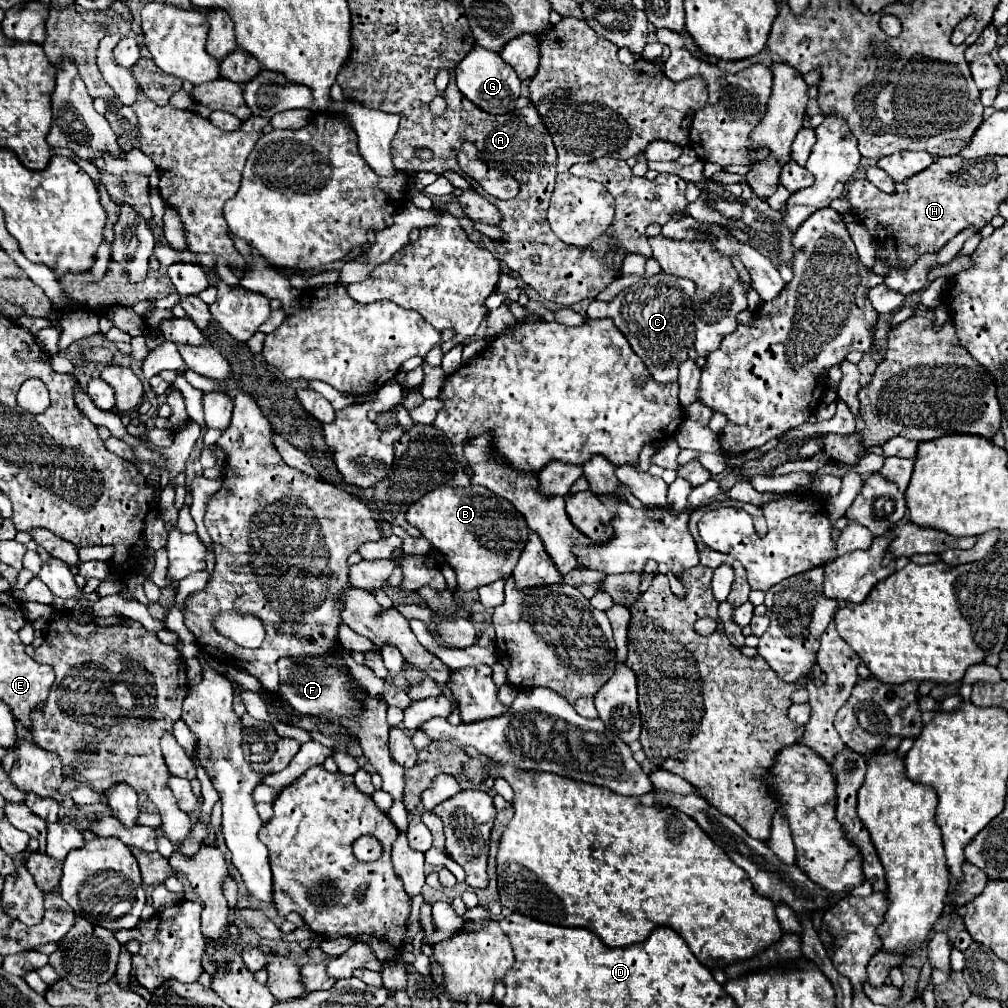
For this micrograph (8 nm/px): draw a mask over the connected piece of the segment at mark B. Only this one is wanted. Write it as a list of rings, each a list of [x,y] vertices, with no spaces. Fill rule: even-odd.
[[[444,486],[432,490],[408,508],[406,520],[444,554],[458,576],[458,588],[464,592],[508,578],[528,540],[524,516],[508,500],[492,494],[484,486],[468,486],[464,490]]]

